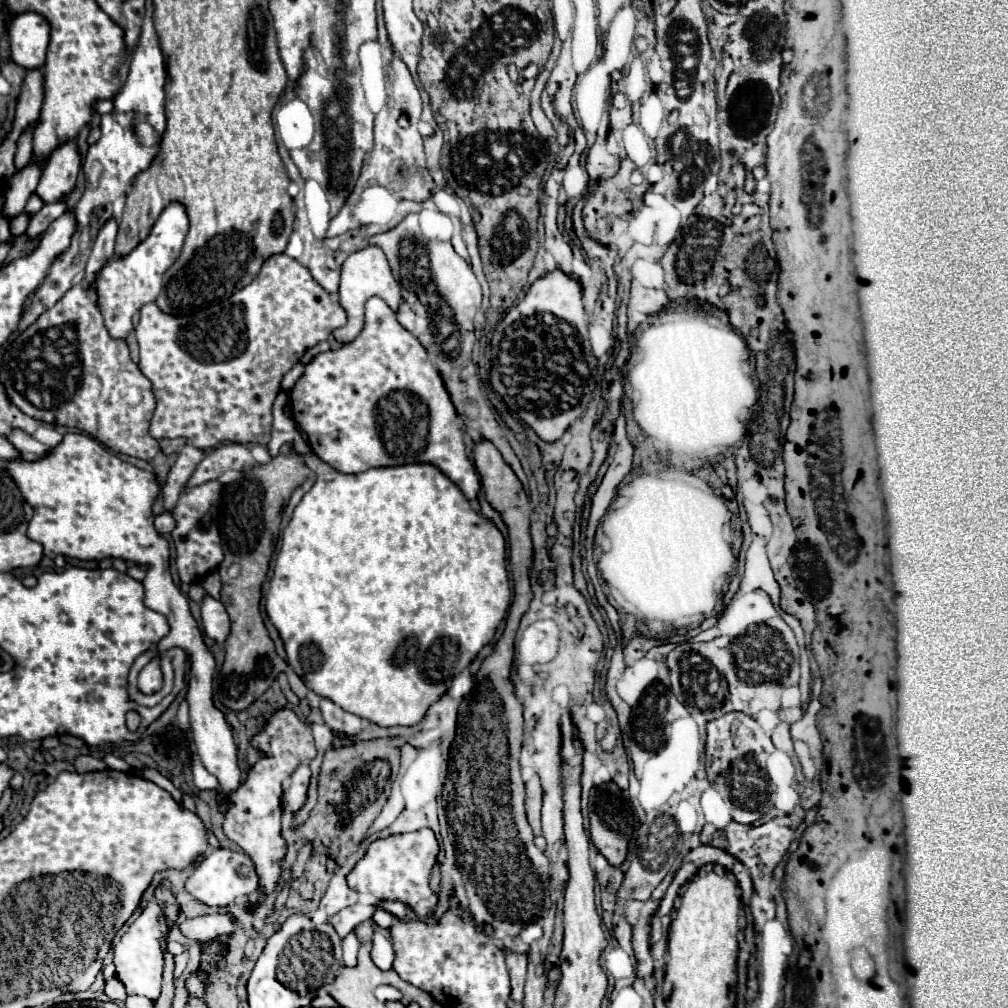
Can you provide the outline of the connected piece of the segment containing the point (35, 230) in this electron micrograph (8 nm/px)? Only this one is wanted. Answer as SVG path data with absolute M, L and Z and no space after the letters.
M63 200L59 203L45 204L42 209L31 218L26 230L31 240L36 239L39 234L45 232L48 226L66 211L66 202L67 200Z

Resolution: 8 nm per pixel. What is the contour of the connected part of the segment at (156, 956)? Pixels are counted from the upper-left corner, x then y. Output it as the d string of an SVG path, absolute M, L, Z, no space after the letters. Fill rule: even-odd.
M149 902L149 906L141 912L141 916L129 926L129 930L121 936L119 944L115 946L115 966L117 978L125 984L127 994L145 996L149 1000L157 1000L161 994L161 970L163 970L163 954L161 954L161 924L159 924L161 908L157 902Z

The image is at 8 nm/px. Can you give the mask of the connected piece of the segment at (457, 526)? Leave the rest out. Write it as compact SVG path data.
M313 452L305 454L303 460L317 474L317 478L313 488L301 498L301 502L293 510L293 516L283 532L281 550L276 556L271 578L271 588L265 600L267 616L285 642L289 664L303 678L307 688L311 688L321 696L331 698L343 710L367 718L379 726L413 726L425 716L427 708L449 690L453 678L471 664L471 660L479 654L479 650L493 640L497 626L507 614L511 602L511 590L509 590L509 578L505 566L505 538L497 528L497 524L491 518L475 512L471 508L471 502L459 490L459 486L453 484L449 476L443 474L433 464L423 462L423 464L403 464L403 466L383 466L383 468L369 468L359 474L343 474L333 470L327 462L323 462Z

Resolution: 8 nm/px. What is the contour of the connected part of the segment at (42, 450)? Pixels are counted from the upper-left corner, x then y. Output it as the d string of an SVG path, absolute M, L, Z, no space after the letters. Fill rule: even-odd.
M13 430L11 436L9 436L11 444L19 450L21 458L23 460L29 460L29 462L35 462L43 456L49 454L49 448L45 444L41 444L39 440L35 440L31 434L23 432L23 430Z

